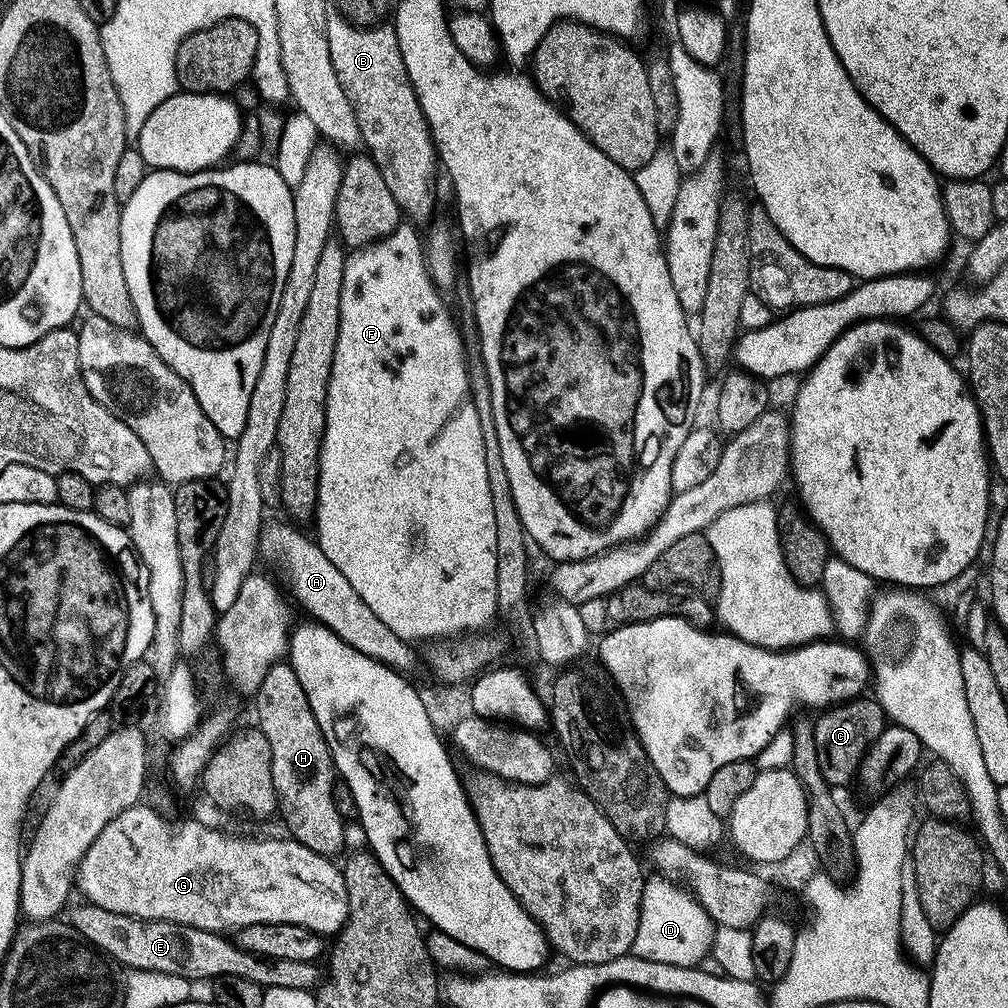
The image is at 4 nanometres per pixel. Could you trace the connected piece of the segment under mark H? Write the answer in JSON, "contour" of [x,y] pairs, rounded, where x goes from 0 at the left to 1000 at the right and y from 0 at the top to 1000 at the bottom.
{"contour":[[[279,657],[268,661],[268,665],[264,665],[264,671],[260,673],[258,684],[252,688],[253,694],[254,710],[258,713],[256,721],[260,728],[264,728],[264,736],[268,736],[276,810],[277,813],[282,813],[282,817],[286,820],[285,828],[315,847],[326,851],[332,850],[334,848],[332,845],[341,837],[341,821],[343,821],[343,815],[331,800],[331,788],[329,787],[335,767],[333,759],[329,756],[323,732],[312,712],[312,704],[308,704],[304,685],[300,685],[300,677],[296,677],[296,669],[292,669],[289,658]]]}

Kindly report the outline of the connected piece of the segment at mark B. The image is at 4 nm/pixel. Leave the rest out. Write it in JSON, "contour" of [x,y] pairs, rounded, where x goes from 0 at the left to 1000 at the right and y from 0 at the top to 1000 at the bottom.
{"contour":[[[329,14],[323,22],[323,38],[327,42],[327,62],[331,62],[331,73],[335,73],[335,81],[339,89],[343,89],[343,97],[347,97],[360,146],[367,152],[375,169],[379,169],[379,177],[383,177],[383,186],[387,188],[387,192],[391,192],[391,200],[395,200],[398,211],[410,223],[424,223],[430,217],[429,209],[433,206],[428,175],[432,173],[433,167],[435,171],[435,152],[419,113],[419,105],[403,73],[403,62],[399,62],[399,50],[395,46],[392,27],[385,22],[368,26],[348,24],[339,14]]]}

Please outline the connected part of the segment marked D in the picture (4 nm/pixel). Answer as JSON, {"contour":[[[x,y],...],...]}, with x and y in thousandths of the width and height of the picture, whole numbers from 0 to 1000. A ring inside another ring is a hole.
{"contour":[[[644,870],[640,874],[633,927],[630,928],[626,943],[635,952],[685,960],[691,959],[703,947],[708,916],[691,892],[682,882],[676,881],[659,871]]]}

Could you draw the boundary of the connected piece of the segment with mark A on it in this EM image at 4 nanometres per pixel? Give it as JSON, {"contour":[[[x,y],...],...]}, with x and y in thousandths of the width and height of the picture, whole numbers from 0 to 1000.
{"contour":[[[263,519],[259,523],[256,550],[260,556],[274,558],[283,581],[290,586],[289,594],[294,594],[310,610],[307,612],[313,618],[322,619],[351,645],[379,657],[384,663],[404,668],[404,663],[413,659],[413,647],[409,644],[412,642],[406,636],[395,633],[395,629],[391,629],[391,625],[387,625],[387,621],[383,621],[383,617],[379,617],[379,613],[375,613],[375,609],[371,609],[371,605],[355,593],[355,585],[343,577],[339,565],[319,549],[316,539],[308,532],[302,532],[292,524],[293,521],[286,520]]]}

